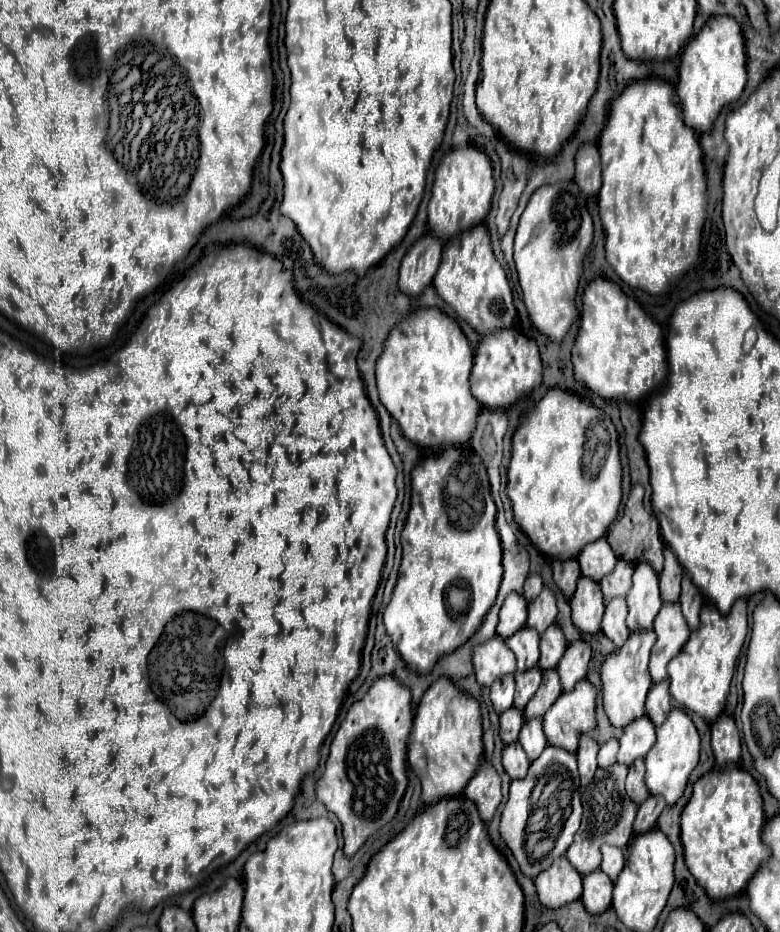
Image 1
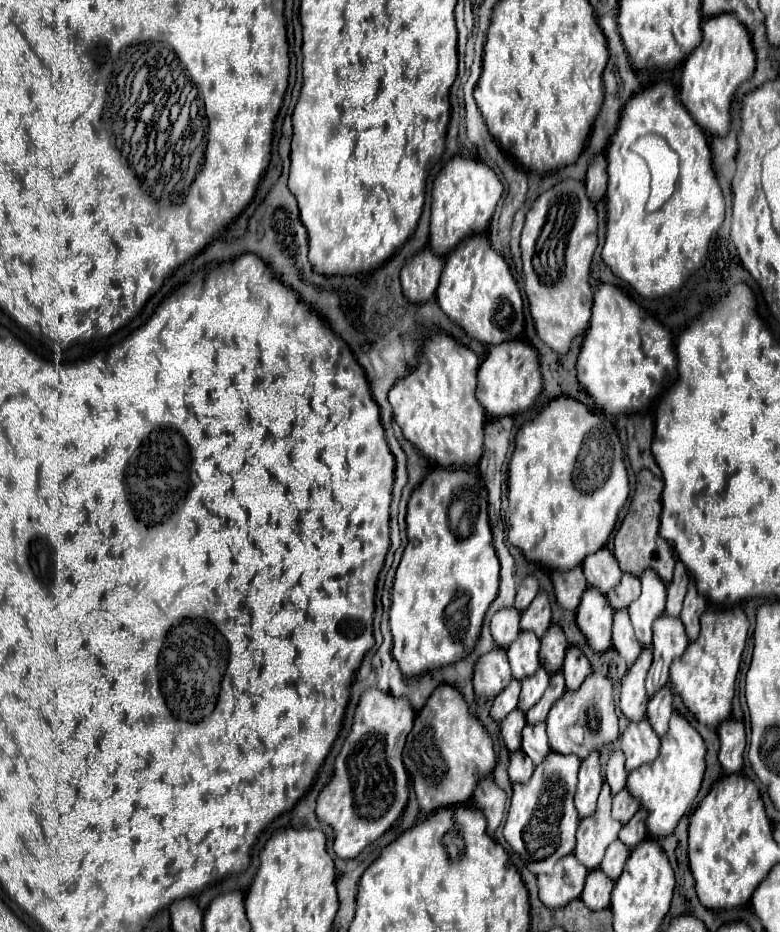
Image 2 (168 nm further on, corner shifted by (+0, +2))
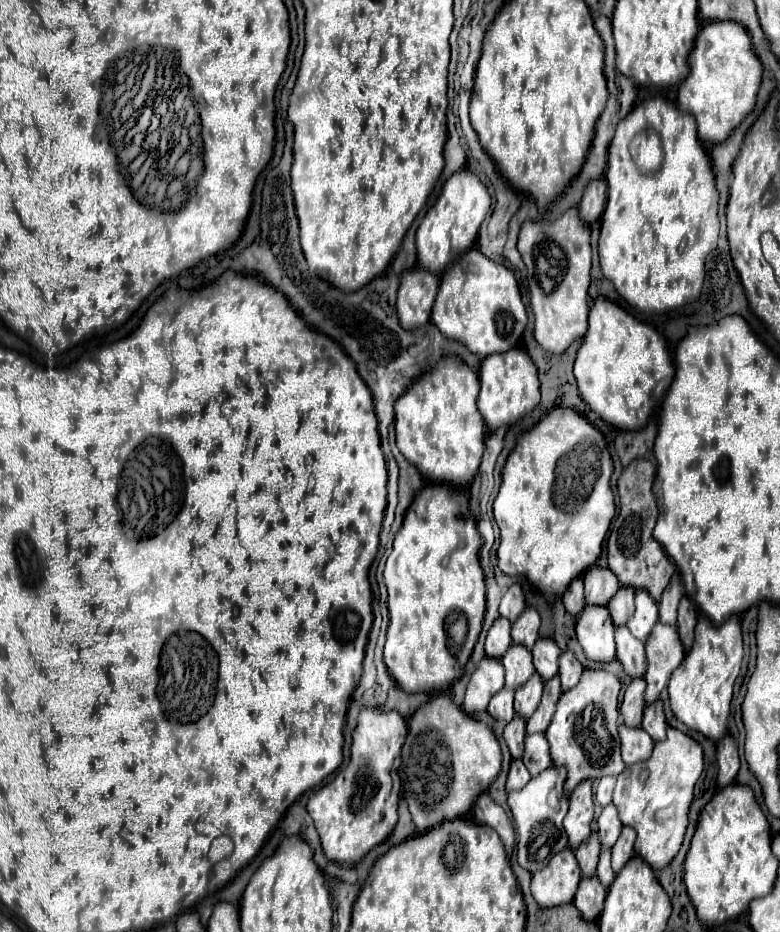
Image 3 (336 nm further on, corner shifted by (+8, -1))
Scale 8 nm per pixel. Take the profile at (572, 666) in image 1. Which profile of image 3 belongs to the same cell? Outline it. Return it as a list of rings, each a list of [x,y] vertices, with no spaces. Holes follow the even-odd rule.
[[[564,651],[560,655],[560,673],[558,673],[558,677],[562,681],[564,691],[568,691],[570,687],[574,687],[578,683],[582,671],[584,671],[584,667],[580,665],[580,661],[574,657],[572,651]]]

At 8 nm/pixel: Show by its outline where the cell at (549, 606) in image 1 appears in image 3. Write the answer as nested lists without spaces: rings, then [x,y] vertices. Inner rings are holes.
[[[526,607],[526,611],[512,623],[512,639],[516,645],[524,645],[526,649],[532,649],[538,639],[538,627],[540,627],[540,615],[534,607]]]

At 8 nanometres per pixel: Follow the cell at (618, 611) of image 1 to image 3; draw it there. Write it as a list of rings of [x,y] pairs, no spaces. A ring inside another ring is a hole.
[[[616,627],[616,649],[618,661],[630,677],[644,677],[646,673],[646,651],[644,641],[636,639],[628,627]]]

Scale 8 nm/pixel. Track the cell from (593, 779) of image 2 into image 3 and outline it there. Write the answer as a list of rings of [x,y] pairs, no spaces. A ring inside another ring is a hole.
[[[586,781],[572,791],[570,809],[564,819],[570,849],[576,849],[590,835],[592,819],[594,819],[594,793],[592,793],[592,781]]]

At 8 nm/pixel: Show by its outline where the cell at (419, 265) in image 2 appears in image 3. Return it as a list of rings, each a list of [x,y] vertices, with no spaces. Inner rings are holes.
[[[420,267],[406,271],[402,275],[402,285],[398,289],[398,317],[400,325],[408,331],[430,321],[430,311],[434,305],[434,295],[438,291],[440,277],[422,271]]]

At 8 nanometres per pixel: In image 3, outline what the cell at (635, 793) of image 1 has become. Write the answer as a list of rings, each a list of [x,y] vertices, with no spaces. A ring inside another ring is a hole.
[[[610,803],[608,807],[602,809],[602,813],[598,817],[598,835],[600,835],[600,843],[604,849],[610,849],[616,843],[620,829],[622,829],[622,823],[618,819],[618,811]]]

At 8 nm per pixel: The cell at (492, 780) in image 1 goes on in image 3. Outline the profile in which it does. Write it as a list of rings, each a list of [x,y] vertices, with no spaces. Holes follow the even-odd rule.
[[[482,793],[480,799],[474,803],[472,807],[472,813],[474,813],[474,819],[482,825],[488,825],[490,829],[494,829],[504,845],[506,845],[506,851],[512,853],[514,851],[514,845],[516,845],[516,831],[514,831],[514,823],[512,819],[508,817],[508,813],[488,795],[488,793]]]

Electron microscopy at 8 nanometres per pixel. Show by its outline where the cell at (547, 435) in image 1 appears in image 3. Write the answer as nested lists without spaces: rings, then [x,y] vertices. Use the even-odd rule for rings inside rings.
[[[554,407],[536,427],[522,433],[518,445],[508,455],[502,471],[502,485],[494,499],[494,517],[500,527],[500,545],[496,551],[498,567],[506,575],[524,575],[532,585],[540,589],[548,605],[554,605],[566,593],[566,587],[582,577],[582,573],[594,565],[602,553],[602,543],[610,521],[616,513],[614,493],[610,489],[612,459],[606,449],[606,441],[598,429],[594,429],[584,417],[570,407]],[[556,483],[568,483],[568,497],[560,501]]]

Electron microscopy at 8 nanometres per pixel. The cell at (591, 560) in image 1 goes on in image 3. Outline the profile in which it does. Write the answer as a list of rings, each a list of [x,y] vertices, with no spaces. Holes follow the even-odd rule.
[[[590,567],[584,573],[584,587],[586,587],[586,603],[588,605],[608,605],[608,601],[620,589],[616,575],[604,567]]]

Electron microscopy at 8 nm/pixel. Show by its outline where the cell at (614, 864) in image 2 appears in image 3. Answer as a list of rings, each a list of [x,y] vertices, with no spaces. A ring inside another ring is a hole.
[[[602,849],[600,853],[600,863],[598,863],[598,879],[604,887],[608,887],[614,881],[614,871],[610,867],[610,849]]]

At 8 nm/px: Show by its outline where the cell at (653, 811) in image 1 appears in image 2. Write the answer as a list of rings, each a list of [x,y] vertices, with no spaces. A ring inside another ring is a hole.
[[[640,808],[628,824],[622,826],[622,832],[620,832],[620,840],[628,846],[628,848],[634,848],[638,842],[646,840],[648,838],[648,828],[646,828],[646,810]]]

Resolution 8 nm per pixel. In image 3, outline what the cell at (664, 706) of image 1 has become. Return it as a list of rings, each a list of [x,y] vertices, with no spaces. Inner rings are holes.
[[[656,701],[652,705],[646,707],[644,711],[644,719],[642,719],[642,729],[650,733],[650,737],[654,741],[662,741],[666,739],[666,719],[664,719],[664,707],[662,701]]]

